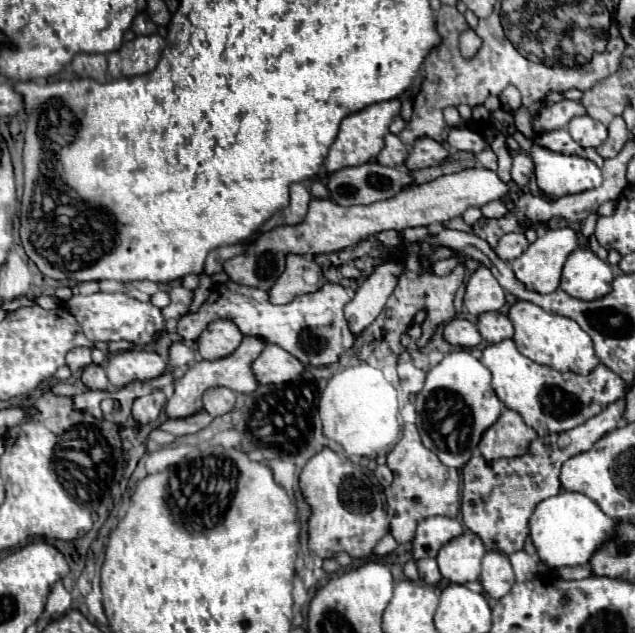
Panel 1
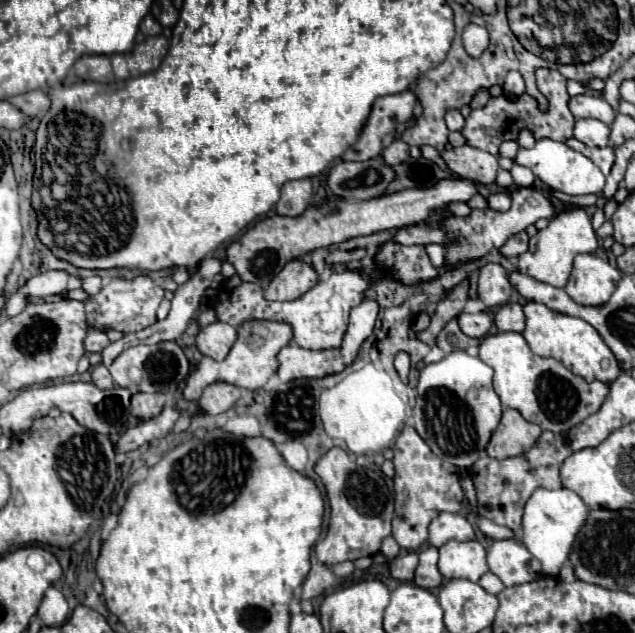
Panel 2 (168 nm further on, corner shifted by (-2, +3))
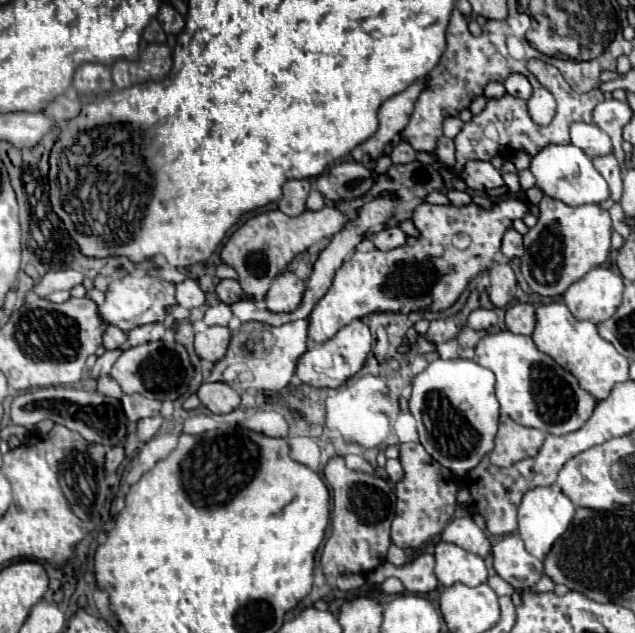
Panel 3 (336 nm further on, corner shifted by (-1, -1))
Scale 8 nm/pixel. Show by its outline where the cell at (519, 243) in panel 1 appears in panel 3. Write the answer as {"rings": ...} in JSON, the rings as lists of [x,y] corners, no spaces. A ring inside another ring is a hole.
{"rings":[[[509,228],[505,234],[503,234],[503,244],[501,244],[501,252],[507,256],[507,258],[521,258],[525,248],[523,248],[523,236],[519,232],[515,232],[513,228]]]}

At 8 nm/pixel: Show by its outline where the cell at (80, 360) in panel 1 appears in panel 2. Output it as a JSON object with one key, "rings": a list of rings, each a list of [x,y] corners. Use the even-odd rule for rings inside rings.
{"rings":[[[88,330],[88,336],[86,336],[86,340],[84,340],[84,350],[88,352],[88,354],[94,354],[94,352],[102,352],[106,346],[108,346],[110,342],[108,342],[108,336],[106,336],[106,332],[100,332],[100,330]]]}

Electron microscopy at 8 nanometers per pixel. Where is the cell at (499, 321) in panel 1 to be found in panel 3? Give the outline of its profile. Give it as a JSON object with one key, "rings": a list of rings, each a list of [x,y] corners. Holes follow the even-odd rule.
{"rings":[[[515,304],[505,314],[507,328],[515,334],[533,334],[537,318],[533,304]]]}

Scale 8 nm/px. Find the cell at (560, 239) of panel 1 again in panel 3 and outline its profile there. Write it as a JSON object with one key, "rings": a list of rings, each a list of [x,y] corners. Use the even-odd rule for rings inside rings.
{"rings":[[[543,196],[539,202],[537,224],[525,234],[525,254],[521,256],[523,278],[539,296],[561,296],[573,282],[607,260],[611,232],[613,224],[607,208],[601,208],[599,204],[571,208],[559,200]]]}

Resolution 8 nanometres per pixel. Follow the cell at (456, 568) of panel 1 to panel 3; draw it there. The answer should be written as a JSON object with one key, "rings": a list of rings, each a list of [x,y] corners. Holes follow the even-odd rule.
{"rings":[[[439,542],[435,546],[435,576],[443,586],[463,582],[467,586],[479,586],[487,582],[487,566],[483,558],[459,548],[457,544]]]}

